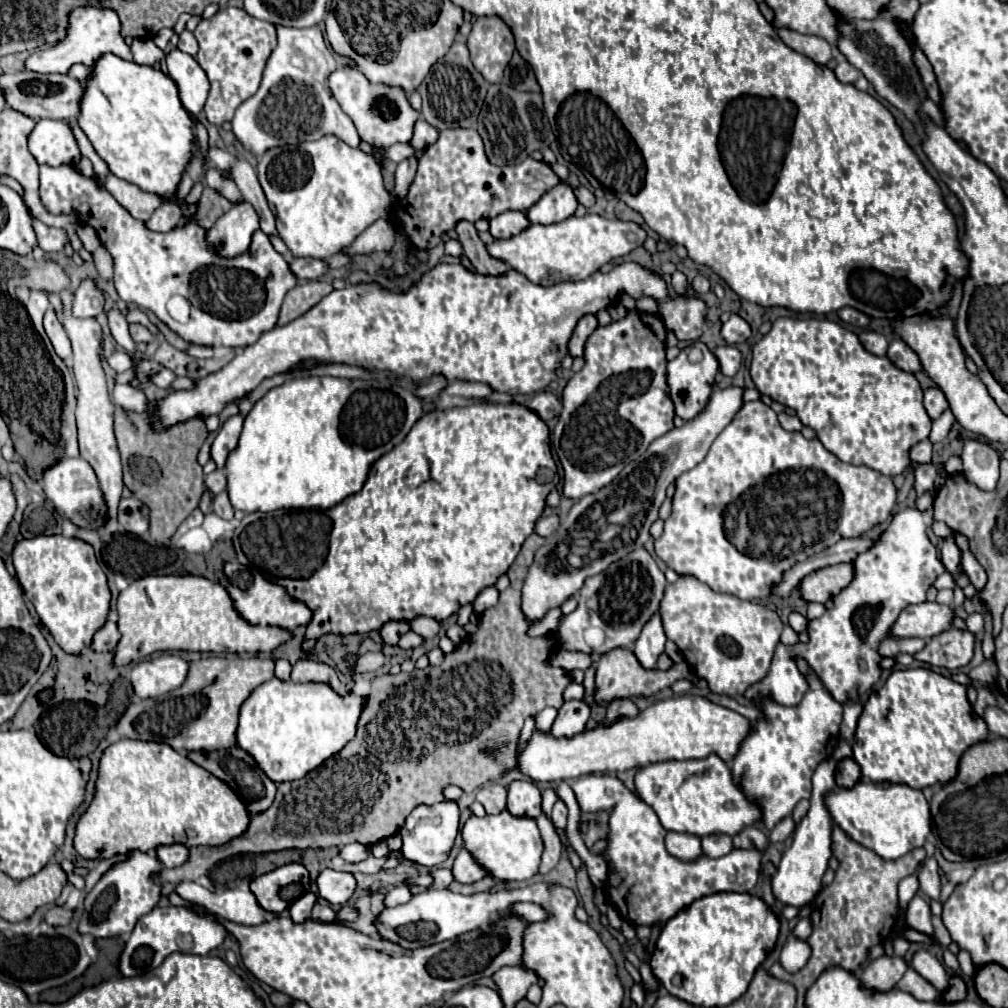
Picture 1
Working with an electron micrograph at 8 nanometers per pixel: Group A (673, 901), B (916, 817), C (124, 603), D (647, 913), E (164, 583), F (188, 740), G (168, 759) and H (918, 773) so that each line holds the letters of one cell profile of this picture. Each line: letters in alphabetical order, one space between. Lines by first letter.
A D
B
C E
F
G
H

